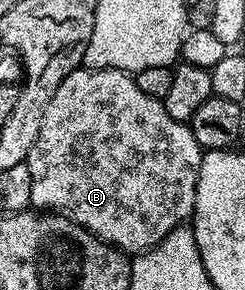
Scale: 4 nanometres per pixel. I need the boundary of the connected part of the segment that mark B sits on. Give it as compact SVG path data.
M82 67L71 71L71 75L67 75L67 79L63 79L63 83L59 83L55 95L51 95L51 99L43 111L43 119L39 123L39 135L31 147L27 162L31 171L31 206L37 211L56 211L72 217L78 225L91 231L108 245L122 249L124 253L130 255L144 253L146 249L156 247L172 229L184 226L192 218L195 207L195 187L199 179L199 163L202 154L202 147L195 139L188 124L179 119L171 119L171 115L167 115L165 110L164 101L151 99L151 95L139 91L136 76L127 74L122 69Z

